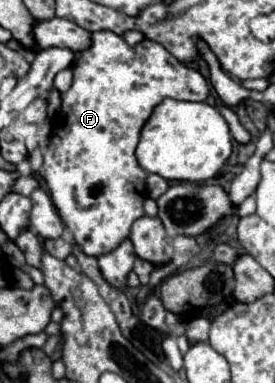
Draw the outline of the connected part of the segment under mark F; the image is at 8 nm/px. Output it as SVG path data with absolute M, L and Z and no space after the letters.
M107 31L91 35L93 45L81 53L73 65L73 85L63 93L63 105L59 119L53 127L49 145L41 147L43 167L41 177L45 179L51 199L65 223L73 231L75 243L83 253L99 257L117 249L117 245L131 235L131 225L135 219L143 217L145 203L145 179L147 173L139 167L135 159L135 145L139 143L139 133L153 113L155 105L165 97L179 101L205 101L209 97L209 85L203 75L183 63L179 63L163 45L143 39L141 43L129 47L123 37Z

